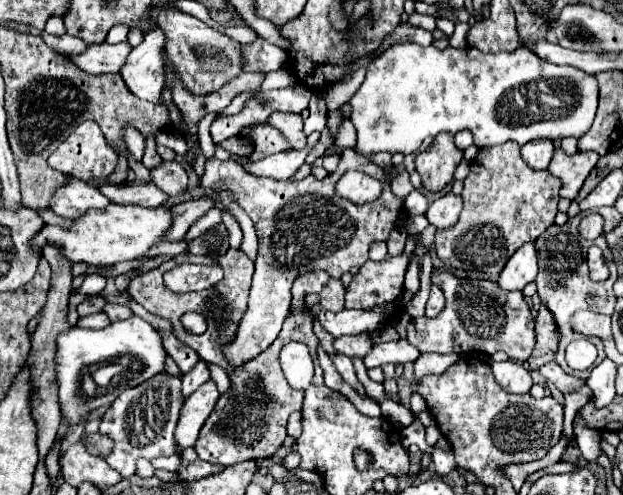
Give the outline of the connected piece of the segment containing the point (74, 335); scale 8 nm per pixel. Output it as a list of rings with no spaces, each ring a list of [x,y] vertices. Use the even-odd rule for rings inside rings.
[[[131,316],[127,320],[121,320],[121,322],[113,322],[109,324],[107,328],[103,330],[85,330],[85,328],[79,328],[79,326],[73,326],[71,330],[67,332],[61,332],[57,336],[57,354],[55,354],[55,378],[57,378],[57,396],[59,396],[59,406],[61,406],[61,414],[63,415],[63,424],[67,424],[69,428],[77,426],[77,424],[85,424],[87,420],[87,414],[101,408],[101,406],[109,406],[121,390],[125,388],[133,388],[143,382],[143,380],[149,380],[151,376],[163,372],[163,362],[167,358],[167,352],[163,350],[163,344],[161,344],[161,336],[157,334],[157,330],[145,322],[143,318],[139,316]],[[117,356],[135,356],[143,362],[141,366],[141,374],[137,377],[131,378],[127,381],[125,386],[117,386],[111,394],[105,394],[105,396],[97,396],[97,398],[83,398],[81,394],[81,374],[83,374],[83,368],[91,366],[91,364],[103,364],[111,358],[117,358]]]

